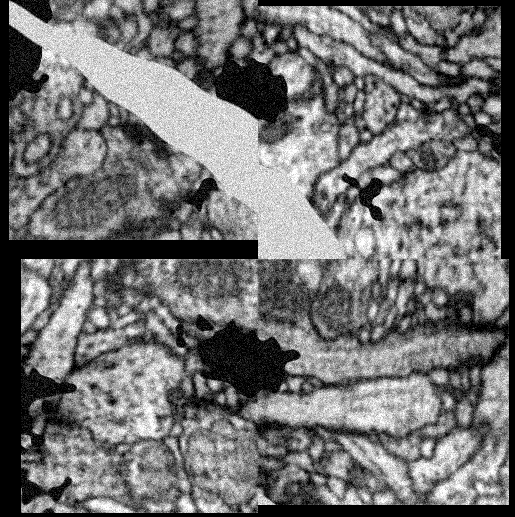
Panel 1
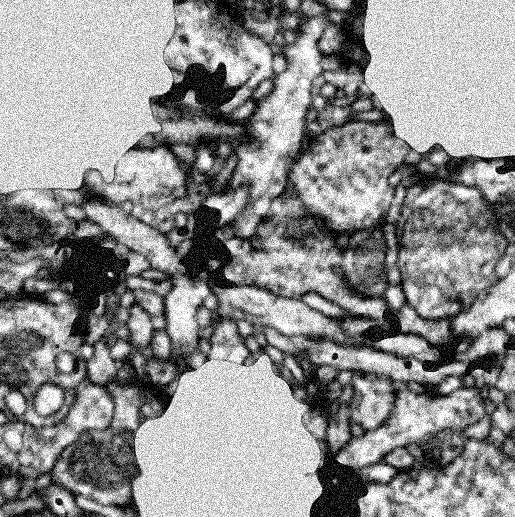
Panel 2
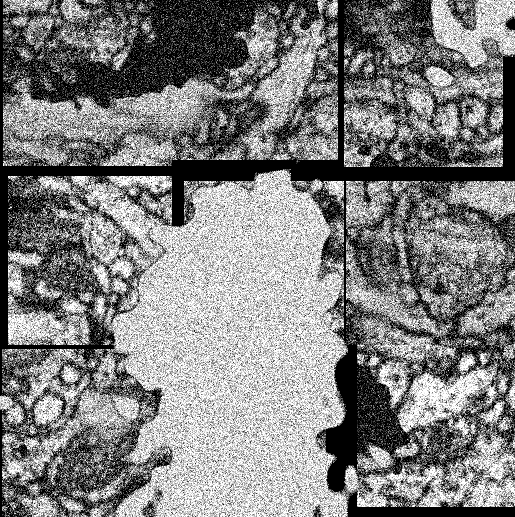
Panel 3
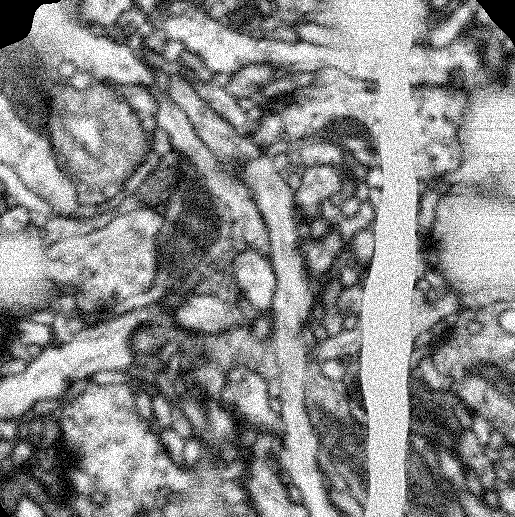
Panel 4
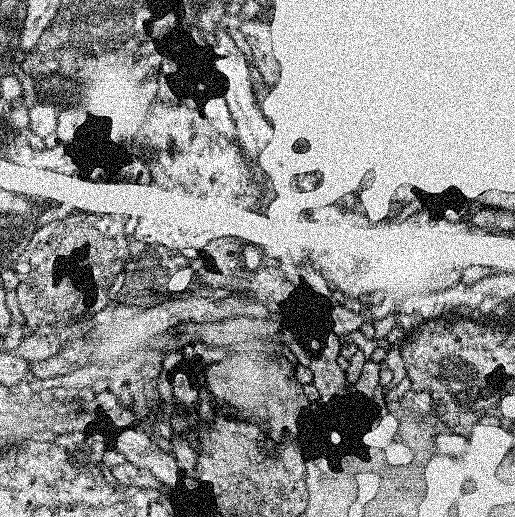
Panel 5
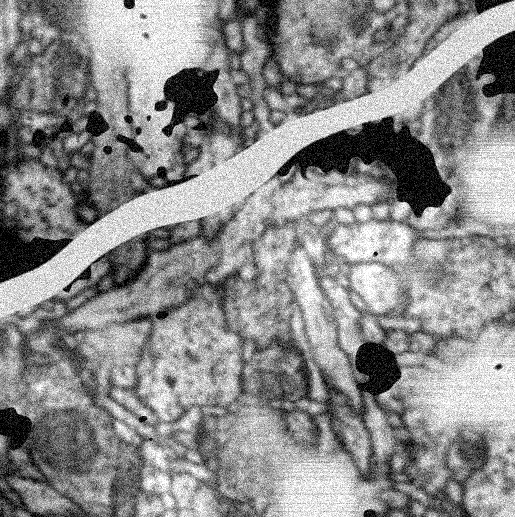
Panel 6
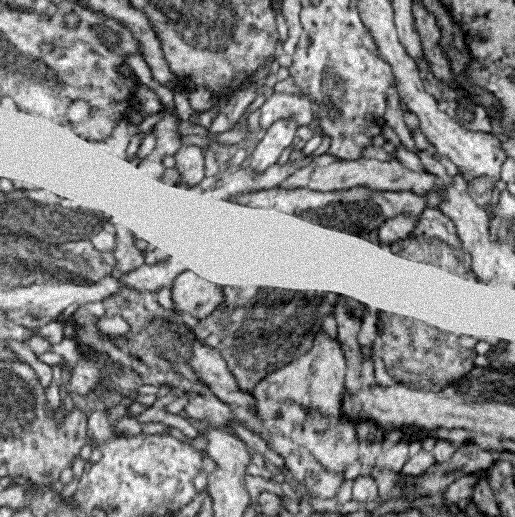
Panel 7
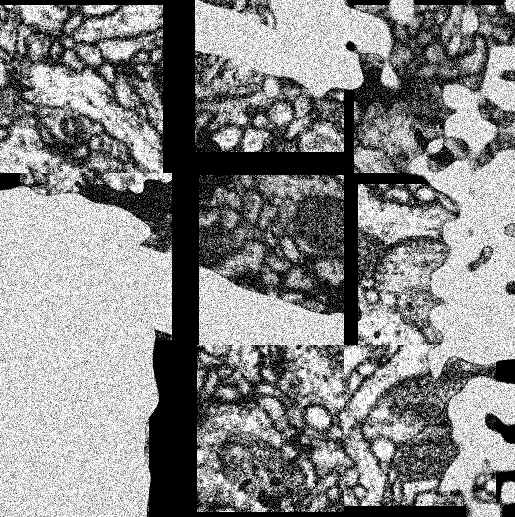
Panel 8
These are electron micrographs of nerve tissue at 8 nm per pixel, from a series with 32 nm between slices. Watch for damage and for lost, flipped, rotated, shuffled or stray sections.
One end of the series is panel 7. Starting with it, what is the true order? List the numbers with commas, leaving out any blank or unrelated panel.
7, 8, 4, 3, 2, 1, 6, 5

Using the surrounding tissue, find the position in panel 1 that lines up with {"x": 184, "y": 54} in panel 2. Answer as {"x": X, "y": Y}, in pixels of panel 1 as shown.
{"x": 448, "y": 268}

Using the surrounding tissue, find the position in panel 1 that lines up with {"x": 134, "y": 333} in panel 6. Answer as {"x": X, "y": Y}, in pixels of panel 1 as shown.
{"x": 85, "y": 353}

